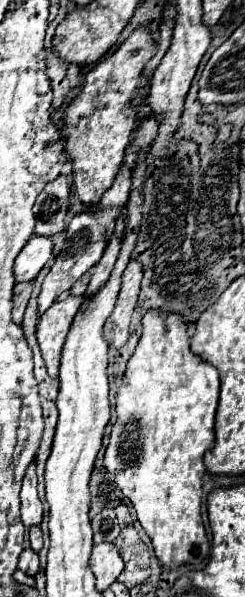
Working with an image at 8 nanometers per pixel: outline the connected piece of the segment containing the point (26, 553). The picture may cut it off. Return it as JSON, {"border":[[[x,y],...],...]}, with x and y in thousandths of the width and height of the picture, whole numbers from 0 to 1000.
{"border":[[[102,918],[78,931],[78,955],[102,958],[110,965],[143,965],[159,958],[159,931],[143,921]]]}

